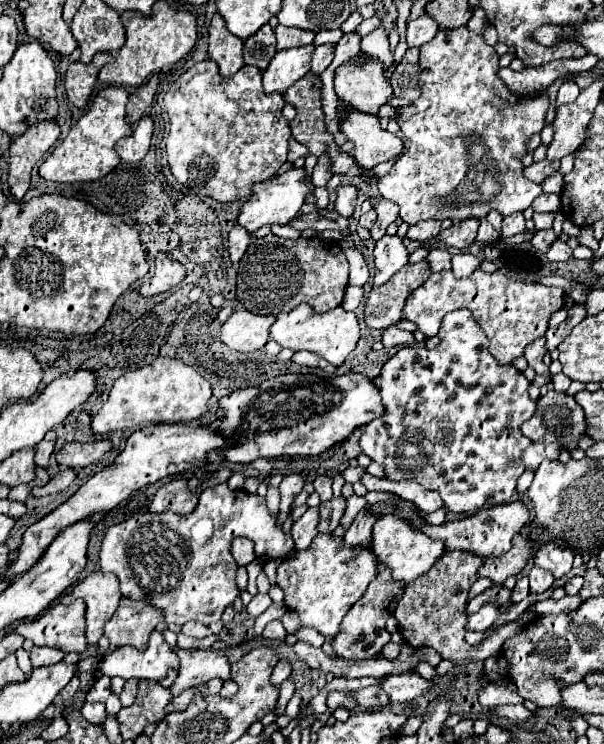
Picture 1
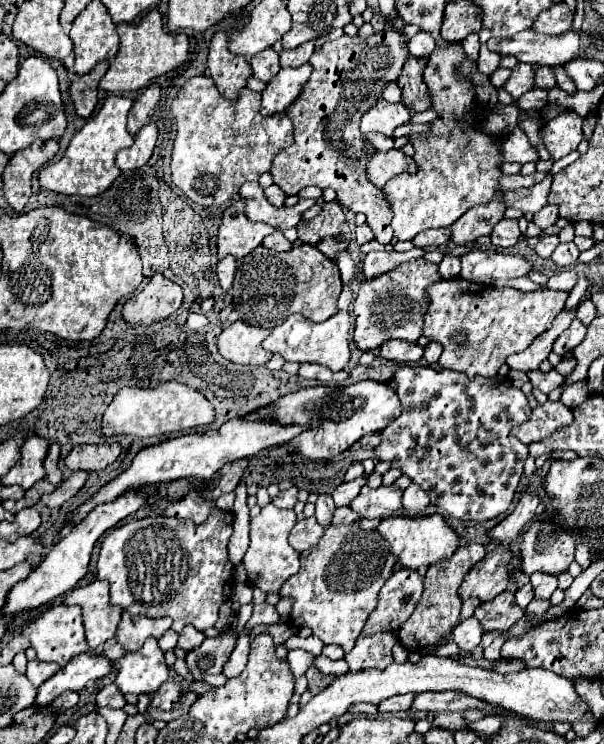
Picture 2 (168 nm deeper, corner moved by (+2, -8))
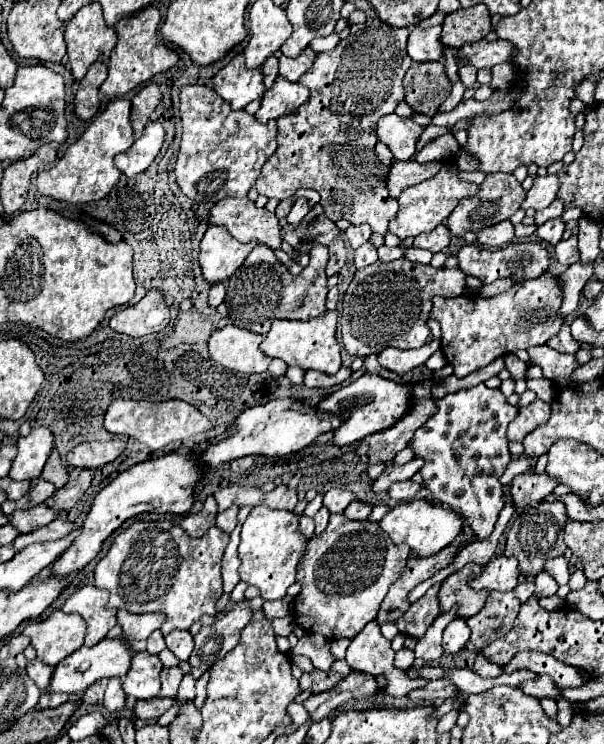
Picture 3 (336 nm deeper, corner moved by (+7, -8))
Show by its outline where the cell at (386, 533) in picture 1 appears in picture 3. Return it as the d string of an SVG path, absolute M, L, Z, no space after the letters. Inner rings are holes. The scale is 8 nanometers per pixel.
M411 499L409 503L401 503L393 507L383 519L381 519L381 529L389 533L389 539L393 543L407 543L415 555L427 557L439 553L443 547L447 547L463 527L463 519L451 511L449 507L435 505L427 499Z

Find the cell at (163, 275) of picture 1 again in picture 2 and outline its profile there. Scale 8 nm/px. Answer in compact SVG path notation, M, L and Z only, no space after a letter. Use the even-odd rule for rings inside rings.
M156 273L150 283L134 297L124 303L122 317L132 325L154 323L170 317L182 303L182 287Z

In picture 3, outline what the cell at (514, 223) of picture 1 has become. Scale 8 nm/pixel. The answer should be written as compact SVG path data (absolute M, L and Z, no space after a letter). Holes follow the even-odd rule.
M501 221L493 227L487 227L487 229L481 229L477 233L477 243L479 245L485 245L485 247L503 247L507 245L511 239L513 239L513 225L511 221Z

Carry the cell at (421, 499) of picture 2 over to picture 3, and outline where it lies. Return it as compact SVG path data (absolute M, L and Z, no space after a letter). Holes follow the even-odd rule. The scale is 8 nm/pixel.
M401 481L401 483L393 483L391 491L387 491L387 493L395 501L409 501L409 499L413 499L417 495L419 489L421 487L417 483L413 483L413 481Z

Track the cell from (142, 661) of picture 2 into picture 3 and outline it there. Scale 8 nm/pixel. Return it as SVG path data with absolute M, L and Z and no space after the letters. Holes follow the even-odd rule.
M147 651L135 653L131 661L129 673L123 677L123 689L133 699L153 699L159 695L159 673L163 669L163 663L157 655L151 655Z

